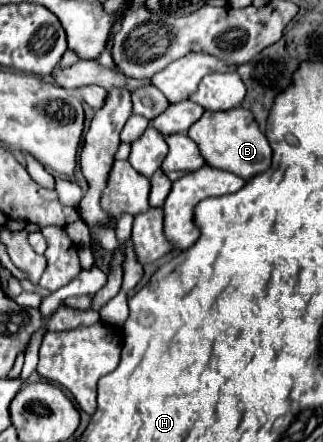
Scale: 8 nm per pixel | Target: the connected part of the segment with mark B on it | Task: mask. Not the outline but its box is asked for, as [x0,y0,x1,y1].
[187,107,271,179]

